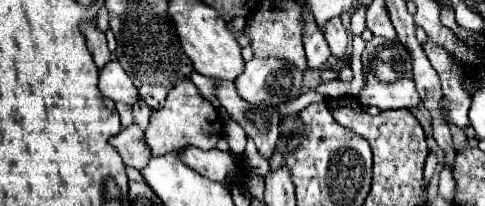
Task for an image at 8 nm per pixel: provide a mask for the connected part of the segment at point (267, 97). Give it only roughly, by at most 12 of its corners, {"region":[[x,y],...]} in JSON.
{"region":[[253,57],[235,79],[253,105],[293,101],[303,71],[275,57]]}

